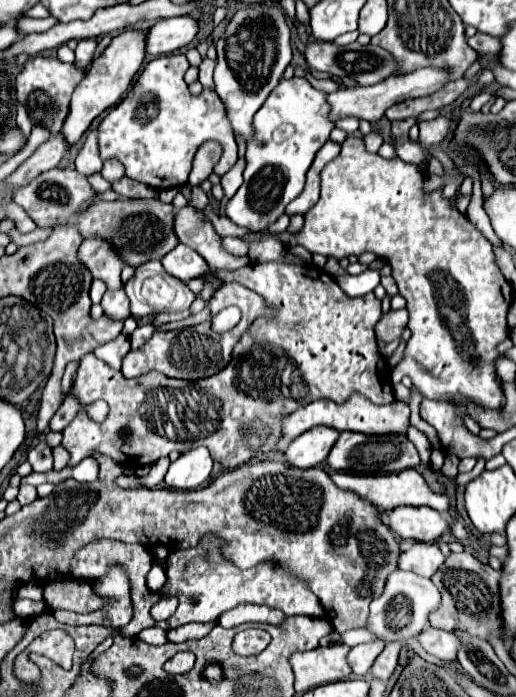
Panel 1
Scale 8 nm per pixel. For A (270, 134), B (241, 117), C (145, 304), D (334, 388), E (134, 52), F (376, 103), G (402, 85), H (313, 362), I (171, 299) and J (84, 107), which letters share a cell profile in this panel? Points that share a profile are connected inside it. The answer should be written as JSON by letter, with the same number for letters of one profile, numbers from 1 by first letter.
{"A":1,"B":2,"C":3,"D":4,"E":5,"F":6,"G":6,"H":4,"I":3,"J":5}

